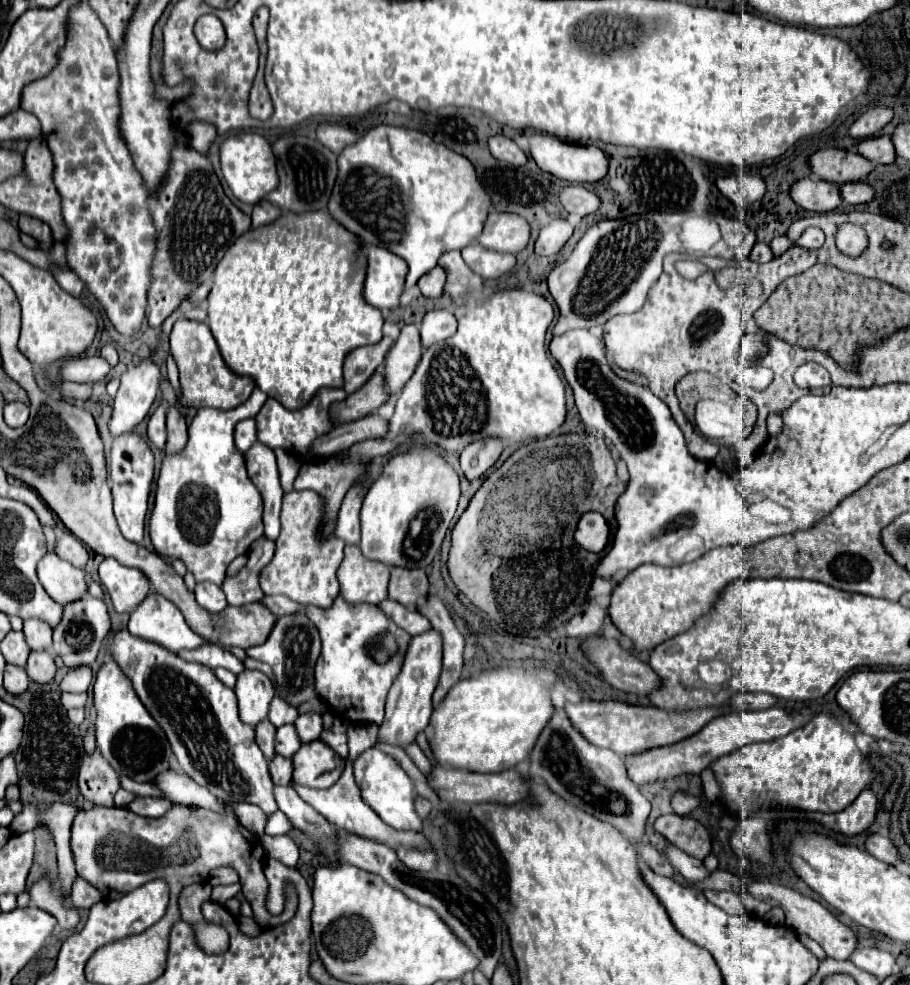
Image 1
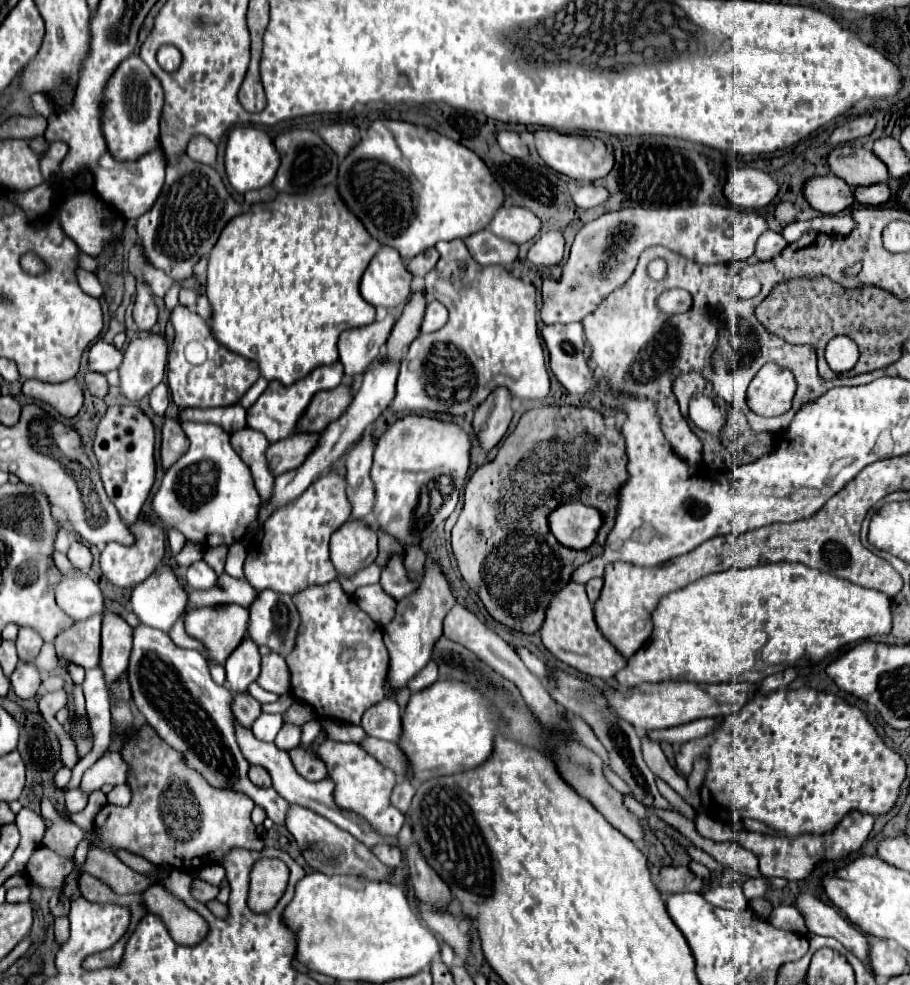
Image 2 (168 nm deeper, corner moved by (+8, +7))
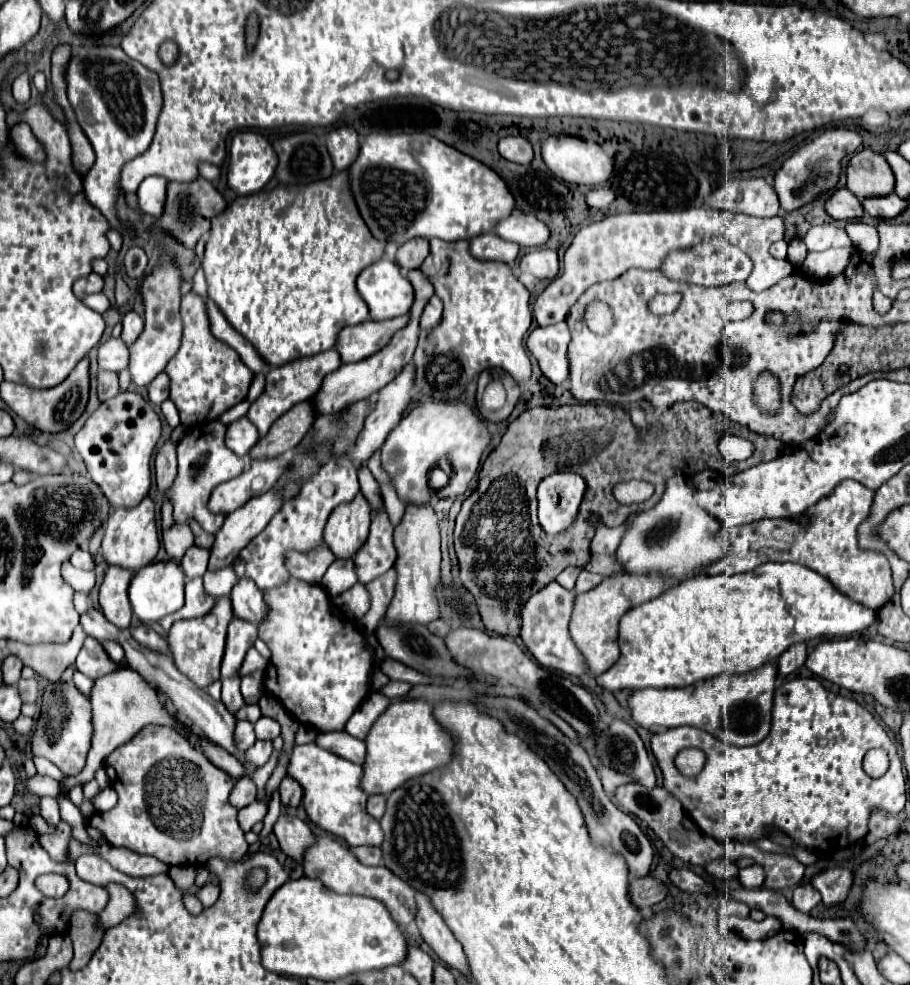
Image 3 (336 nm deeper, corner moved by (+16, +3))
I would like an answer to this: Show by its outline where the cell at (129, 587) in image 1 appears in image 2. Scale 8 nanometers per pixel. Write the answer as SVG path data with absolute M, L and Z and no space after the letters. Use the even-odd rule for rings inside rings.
M140 515L132 525L128 525L128 529L134 535L132 545L122 545L122 543L112 541L106 545L106 549L100 555L102 573L120 589L128 589L128 587L134 587L140 581L144 581L164 557L164 531L158 523L148 521L146 517Z

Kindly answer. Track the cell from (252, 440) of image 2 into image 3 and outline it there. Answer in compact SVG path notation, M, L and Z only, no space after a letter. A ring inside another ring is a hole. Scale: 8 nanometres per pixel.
M246 417L228 425L226 447L230 451L234 451L238 457L246 457L258 441L260 441L260 435L258 435L256 427Z

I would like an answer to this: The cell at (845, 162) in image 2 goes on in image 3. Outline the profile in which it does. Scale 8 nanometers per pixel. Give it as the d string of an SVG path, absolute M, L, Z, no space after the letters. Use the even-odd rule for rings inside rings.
M858 151L846 167L846 187L858 197L880 197L894 189L894 175L880 153Z

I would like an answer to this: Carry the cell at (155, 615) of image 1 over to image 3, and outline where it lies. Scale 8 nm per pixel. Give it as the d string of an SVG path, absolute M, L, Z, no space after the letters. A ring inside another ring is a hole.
M160 561L160 563L150 563L148 567L140 569L128 587L128 597L134 615L144 621L144 623L156 623L162 617L178 611L184 605L184 583L186 577L180 569L178 563L174 561Z

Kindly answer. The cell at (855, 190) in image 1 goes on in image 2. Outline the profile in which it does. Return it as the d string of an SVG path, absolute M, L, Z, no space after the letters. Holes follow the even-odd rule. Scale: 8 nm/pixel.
M886 183L880 185L870 185L870 187L860 187L854 191L856 201L860 205L868 205L868 207L878 207L882 203L886 203L890 199L890 187Z

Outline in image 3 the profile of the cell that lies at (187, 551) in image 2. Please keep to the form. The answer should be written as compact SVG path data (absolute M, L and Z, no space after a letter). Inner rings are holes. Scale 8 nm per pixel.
M176 525L168 531L162 533L162 541L164 541L164 549L168 553L168 557L176 563L180 563L180 559L184 557L184 553L194 545L194 533L190 527L186 525Z

